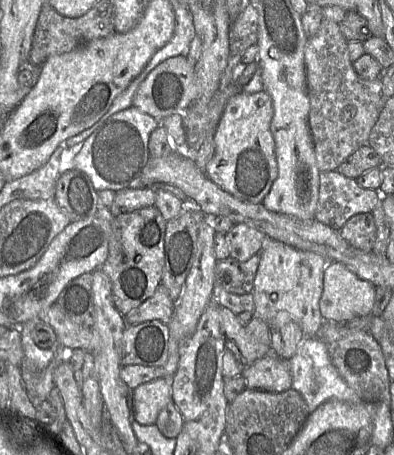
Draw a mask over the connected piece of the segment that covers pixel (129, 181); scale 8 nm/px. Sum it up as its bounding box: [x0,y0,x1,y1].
[65,108,160,193]

